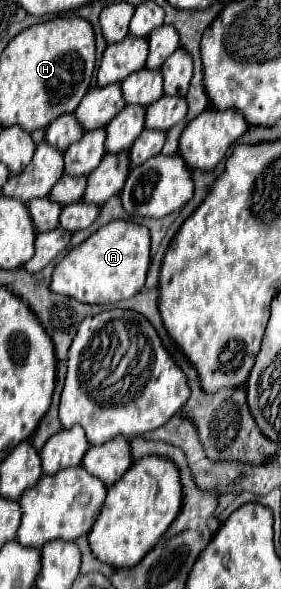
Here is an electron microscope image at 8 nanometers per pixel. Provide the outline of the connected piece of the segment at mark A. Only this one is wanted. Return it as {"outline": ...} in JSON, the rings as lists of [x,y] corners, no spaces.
{"outline":[[[113,220],[91,234],[83,244],[65,254],[55,266],[51,290],[83,304],[111,304],[135,296],[145,286],[149,270],[151,234],[145,226],[129,220]]]}

